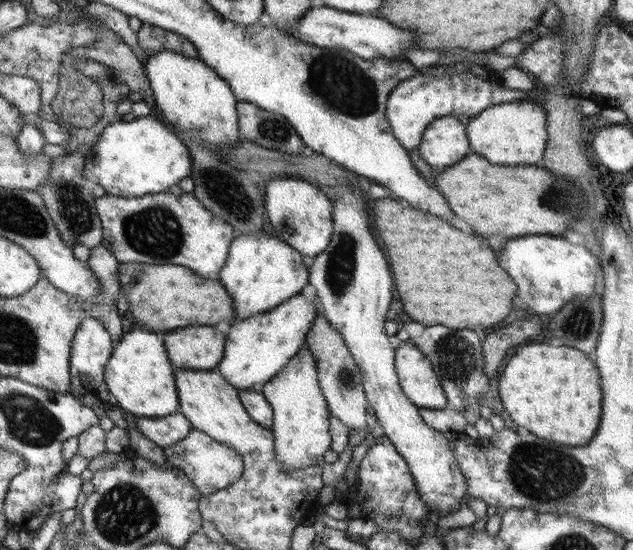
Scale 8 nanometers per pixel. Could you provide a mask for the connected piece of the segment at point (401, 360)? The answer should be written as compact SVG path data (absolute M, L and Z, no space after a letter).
M410 340L402 341L396 349L396 370L399 385L413 403L422 408L443 409L446 406L447 397L431 359Z

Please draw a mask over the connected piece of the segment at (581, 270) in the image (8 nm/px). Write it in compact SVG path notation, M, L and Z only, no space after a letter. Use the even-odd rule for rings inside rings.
M531 234L507 240L498 258L500 258L500 266L504 266L504 270L512 276L512 281L516 284L514 308L522 308L526 317L552 316L560 311L562 306L566 306L569 300L576 297L591 297L594 293L602 291L602 261L592 255L592 251L588 251L588 248L582 244L571 243L568 238L562 238L562 235L547 234Z

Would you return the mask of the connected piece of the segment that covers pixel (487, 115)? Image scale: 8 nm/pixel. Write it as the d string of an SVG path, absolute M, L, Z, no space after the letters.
M532 100L505 102L468 120L467 138L470 139L471 152L487 158L488 162L502 166L540 164L548 140L546 123L546 112L539 103Z

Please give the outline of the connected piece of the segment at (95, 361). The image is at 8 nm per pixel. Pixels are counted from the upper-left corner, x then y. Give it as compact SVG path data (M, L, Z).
M88 317L84 319L82 326L75 333L74 344L71 346L70 371L72 376L71 396L80 399L84 406L109 409L117 406L115 397L108 391L105 383L104 373L106 364L111 358L115 349L111 333L104 327L104 324L96 319Z

